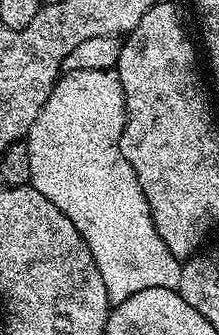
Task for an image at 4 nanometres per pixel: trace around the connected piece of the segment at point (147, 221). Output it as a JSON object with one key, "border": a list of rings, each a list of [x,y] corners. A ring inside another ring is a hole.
{"border":[[[116,69],[100,70],[99,72],[71,72],[70,74],[62,73],[61,77],[58,78],[53,86],[51,96],[47,100],[47,104],[43,104],[35,124],[31,124],[27,135],[29,155],[31,156],[31,176],[29,177],[31,185],[41,192],[43,196],[47,196],[47,199],[51,200],[51,203],[55,204],[55,207],[59,208],[60,212],[63,212],[63,216],[67,216],[67,220],[71,220],[71,224],[75,224],[75,228],[83,236],[87,248],[91,248],[91,256],[95,256],[95,264],[99,268],[99,276],[103,276],[103,284],[107,284],[107,296],[110,303],[113,304],[135,296],[135,292],[143,292],[143,288],[171,288],[172,290],[177,290],[181,285],[182,263],[167,248],[167,244],[163,244],[163,240],[153,223],[153,214],[150,212],[147,200],[143,196],[139,180],[135,176],[131,164],[124,162],[121,157],[119,147],[124,127],[125,97],[123,96],[123,88]]]}

